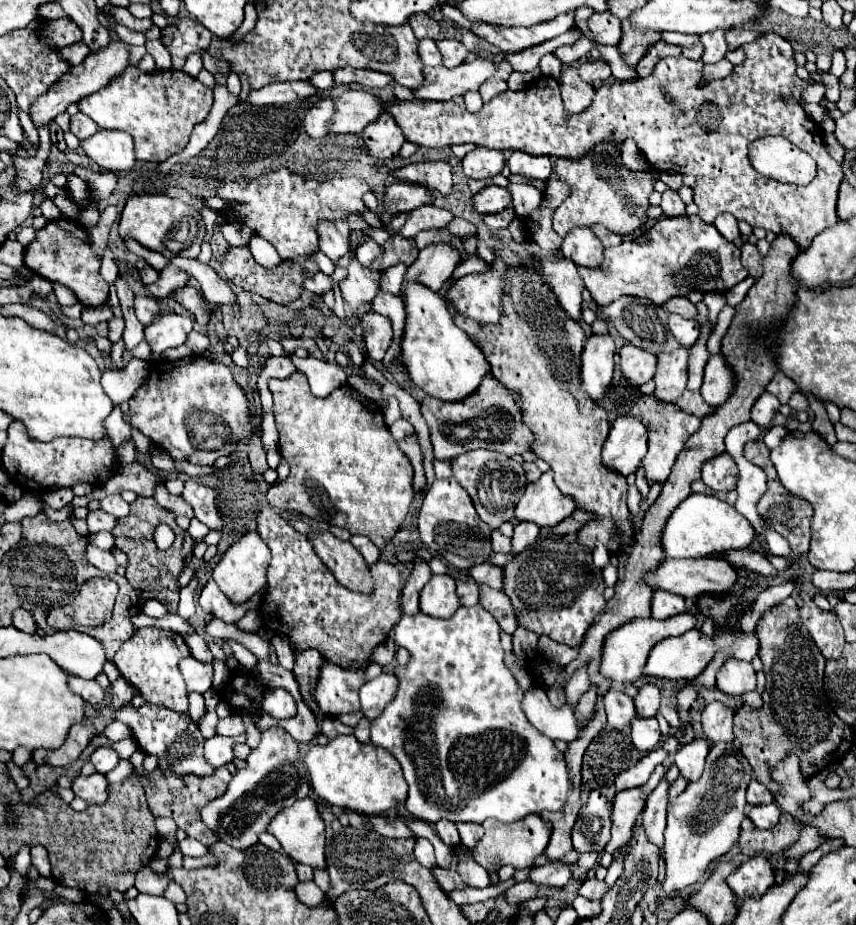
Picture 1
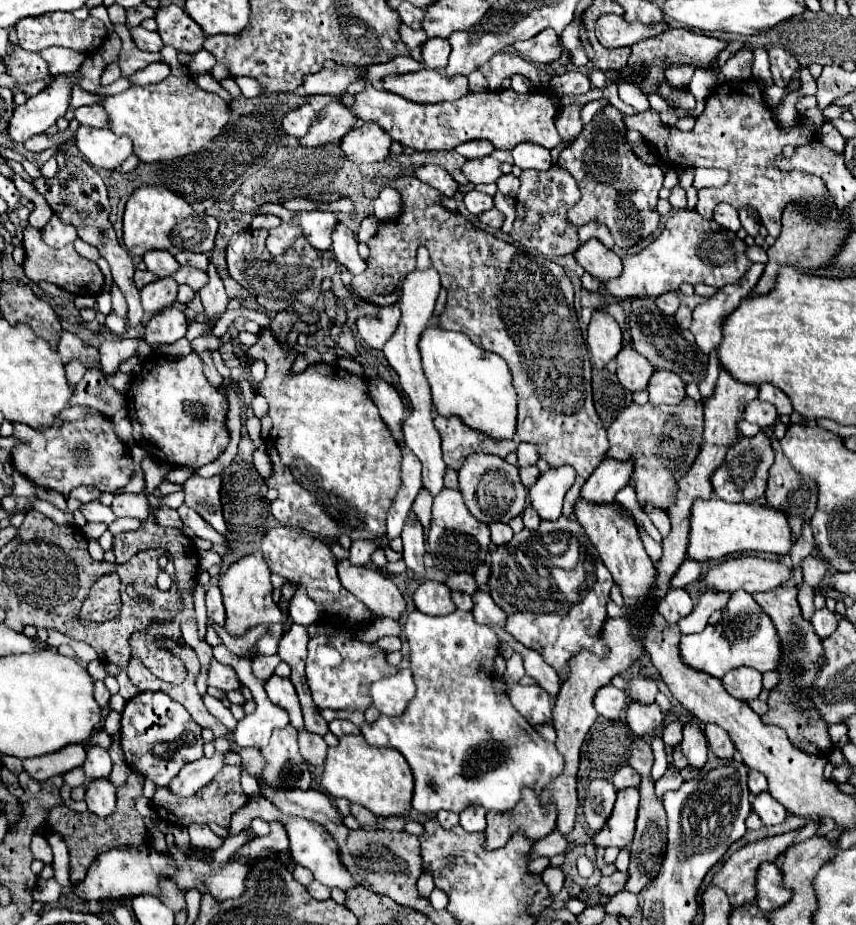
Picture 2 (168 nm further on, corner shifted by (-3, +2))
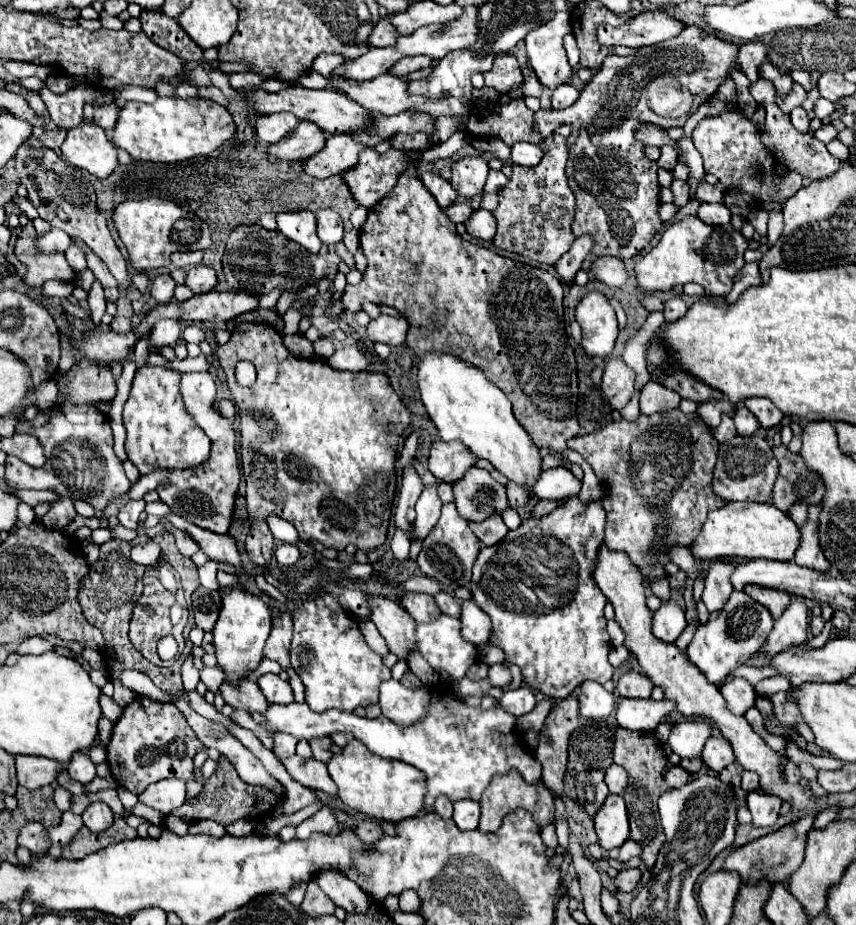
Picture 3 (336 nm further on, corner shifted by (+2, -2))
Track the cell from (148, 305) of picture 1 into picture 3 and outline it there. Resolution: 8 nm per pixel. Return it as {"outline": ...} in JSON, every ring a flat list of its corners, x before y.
{"outline":[[157,275,149,285,155,303,169,303,173,299,173,289,175,289,175,281,171,279,171,275]]}

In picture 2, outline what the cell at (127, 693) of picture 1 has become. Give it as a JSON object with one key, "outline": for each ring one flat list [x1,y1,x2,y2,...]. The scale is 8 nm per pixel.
{"outline":[[110,711,107,718,105,718,104,730,113,737,114,733,120,730,121,714,116,711]]}

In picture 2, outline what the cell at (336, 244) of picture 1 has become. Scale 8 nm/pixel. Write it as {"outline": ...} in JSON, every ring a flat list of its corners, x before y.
{"outline":[[266,203,266,205,258,207,256,215,258,213,260,215,272,213,272,215,280,217,286,223,298,223,302,227,302,231,304,231,304,237,320,251,326,251,326,249,332,247,332,233,334,233,334,227,338,225,338,217,332,211,316,209,316,211,292,213,292,211,286,211,278,203]]}

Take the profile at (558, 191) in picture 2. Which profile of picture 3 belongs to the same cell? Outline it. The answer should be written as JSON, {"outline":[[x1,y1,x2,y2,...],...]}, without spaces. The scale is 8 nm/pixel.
{"outline":[[555,135,537,167,513,165,513,175,497,193,499,205,497,211,493,211,493,217,497,221,493,245,497,249,521,255,543,265,555,265,557,259,569,251,575,239,571,231,571,223,575,217,575,195,569,189,565,177,567,149,569,147,565,143,565,137]]}

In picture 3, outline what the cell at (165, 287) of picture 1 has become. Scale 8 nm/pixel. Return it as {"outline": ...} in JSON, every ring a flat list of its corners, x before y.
{"outline":[[199,265,199,267,193,267,187,271,187,281,185,285,193,291,193,293,207,293,207,291,213,291,215,285,217,285,217,273,211,269,211,267,205,267,205,265]]}

